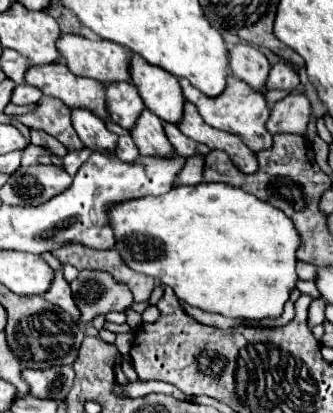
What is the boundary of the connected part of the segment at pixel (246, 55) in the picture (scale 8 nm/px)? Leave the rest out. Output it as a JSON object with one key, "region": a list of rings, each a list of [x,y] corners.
{"region":[[[236,44],[228,50],[230,70],[236,78],[250,84],[254,90],[266,88],[266,76],[270,72],[268,58],[250,44]]]}

